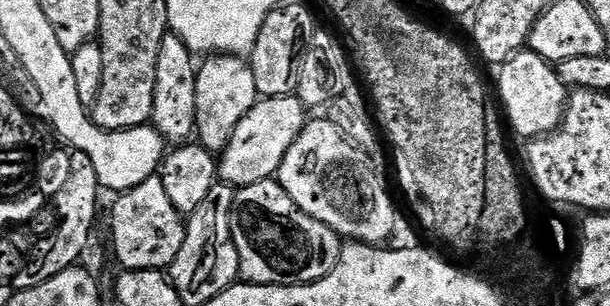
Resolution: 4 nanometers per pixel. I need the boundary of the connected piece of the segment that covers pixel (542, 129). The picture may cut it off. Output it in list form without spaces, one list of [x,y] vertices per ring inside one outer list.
[[[521,51],[503,62],[499,69],[501,101],[499,104],[506,114],[510,129],[512,124],[513,131],[521,133],[524,139],[535,139],[560,129],[565,119],[570,90],[562,83],[562,79],[549,61],[531,51]]]

